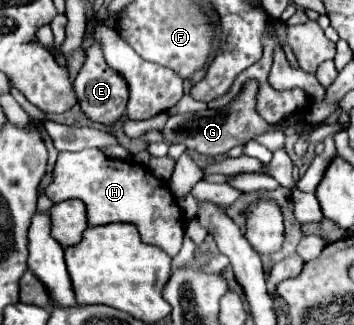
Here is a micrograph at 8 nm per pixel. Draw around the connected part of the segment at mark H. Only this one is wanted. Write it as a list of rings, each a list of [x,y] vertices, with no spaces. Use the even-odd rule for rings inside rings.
[[[98,148],[80,152],[60,152],[54,166],[54,182],[46,188],[54,202],[78,198],[88,208],[88,222],[104,226],[112,222],[130,222],[138,228],[146,244],[160,246],[168,256],[176,256],[183,245],[184,216],[166,182],[136,162],[106,158]]]

